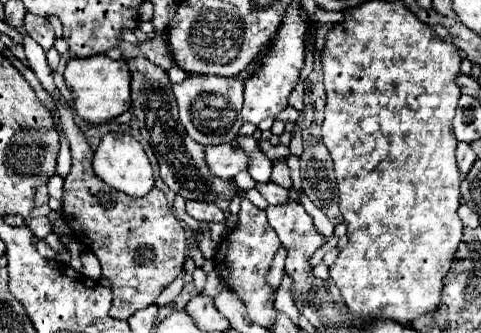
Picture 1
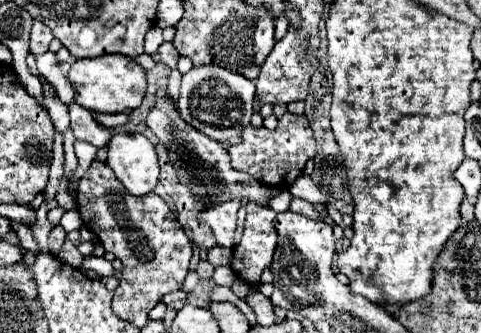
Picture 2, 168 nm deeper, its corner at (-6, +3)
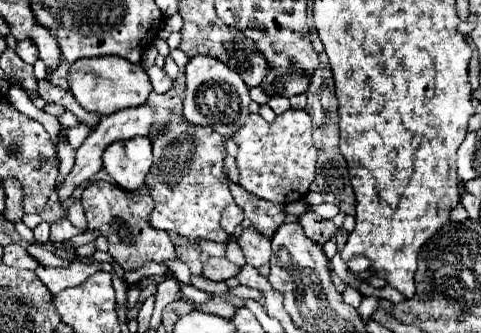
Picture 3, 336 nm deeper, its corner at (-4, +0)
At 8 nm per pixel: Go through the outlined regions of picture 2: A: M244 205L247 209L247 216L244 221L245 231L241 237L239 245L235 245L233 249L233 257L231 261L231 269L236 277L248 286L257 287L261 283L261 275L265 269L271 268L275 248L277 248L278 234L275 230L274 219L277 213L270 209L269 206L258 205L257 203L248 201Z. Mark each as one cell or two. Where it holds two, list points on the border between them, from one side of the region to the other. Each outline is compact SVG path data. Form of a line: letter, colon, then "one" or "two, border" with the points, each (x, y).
A: one

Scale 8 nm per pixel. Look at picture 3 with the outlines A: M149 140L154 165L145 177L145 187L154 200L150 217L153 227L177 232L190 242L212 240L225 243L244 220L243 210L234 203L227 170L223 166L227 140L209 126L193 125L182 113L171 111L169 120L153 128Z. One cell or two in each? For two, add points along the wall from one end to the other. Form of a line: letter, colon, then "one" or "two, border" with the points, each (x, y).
A: two, border (233, 203), (229, 203), (222, 210), (219, 220), (220, 227), (229, 234)

